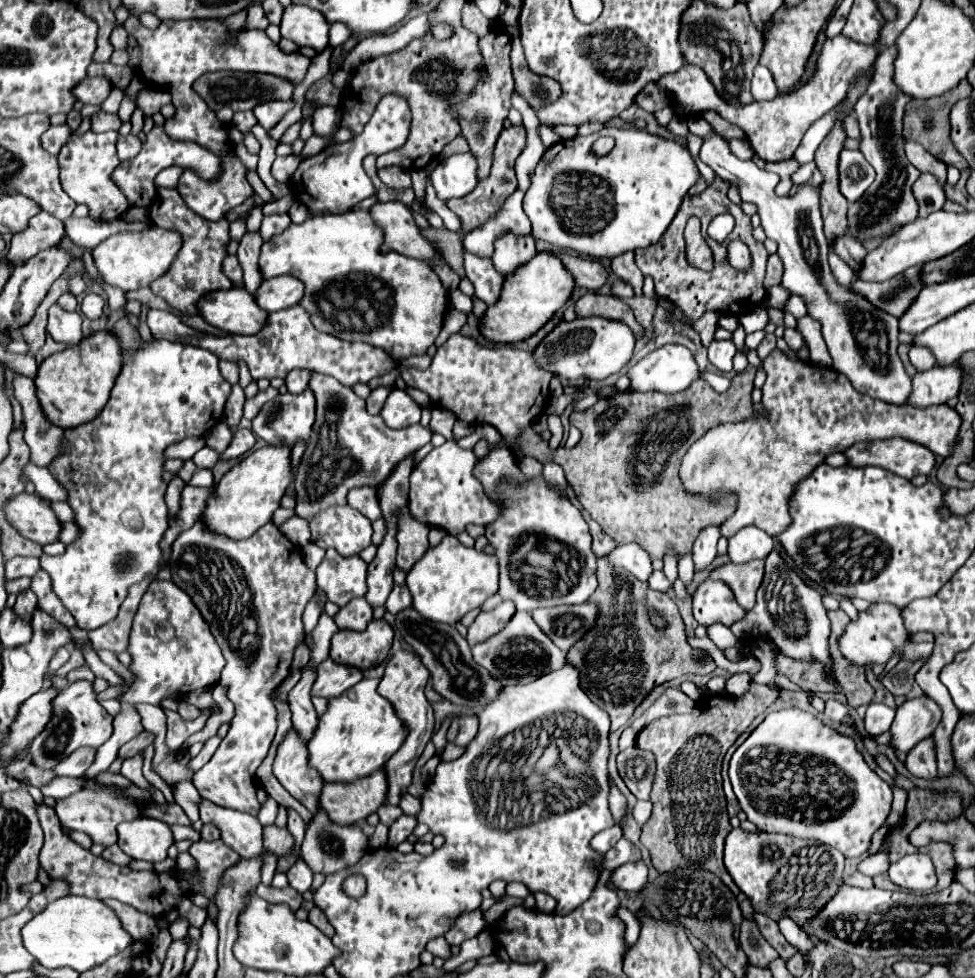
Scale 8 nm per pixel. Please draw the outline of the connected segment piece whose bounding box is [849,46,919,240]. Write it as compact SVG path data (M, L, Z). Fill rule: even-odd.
M885 48L875 60L875 74L855 104L855 114L861 126L861 144L859 150L875 166L877 178L869 190L849 206L849 234L853 238L871 238L871 234L885 234L893 230L895 224L909 224L917 218L915 198L911 194L913 182L919 178L919 170L905 156L905 138L903 138L903 114L905 106L911 102L911 96L901 92L893 82L893 62L897 48Z

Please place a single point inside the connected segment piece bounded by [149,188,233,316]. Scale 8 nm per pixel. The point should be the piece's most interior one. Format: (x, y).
(197, 269)

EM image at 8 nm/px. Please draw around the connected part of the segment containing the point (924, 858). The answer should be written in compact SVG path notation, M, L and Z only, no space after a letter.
M917 852L890 865L891 882L907 890L931 890L937 884L933 862L926 853Z

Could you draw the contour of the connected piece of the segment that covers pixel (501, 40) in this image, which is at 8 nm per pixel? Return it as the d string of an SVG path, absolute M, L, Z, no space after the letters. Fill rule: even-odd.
M495 24L493 30L479 40L479 46L483 50L487 76L477 84L475 92L467 98L467 102L459 106L457 114L461 118L461 134L467 138L471 154L477 158L477 178L483 180L489 176L491 162L493 162L493 148L499 138L499 132L503 130L507 112L511 108L511 94L515 86L513 86L513 74L511 74L511 62L509 62L511 38Z

